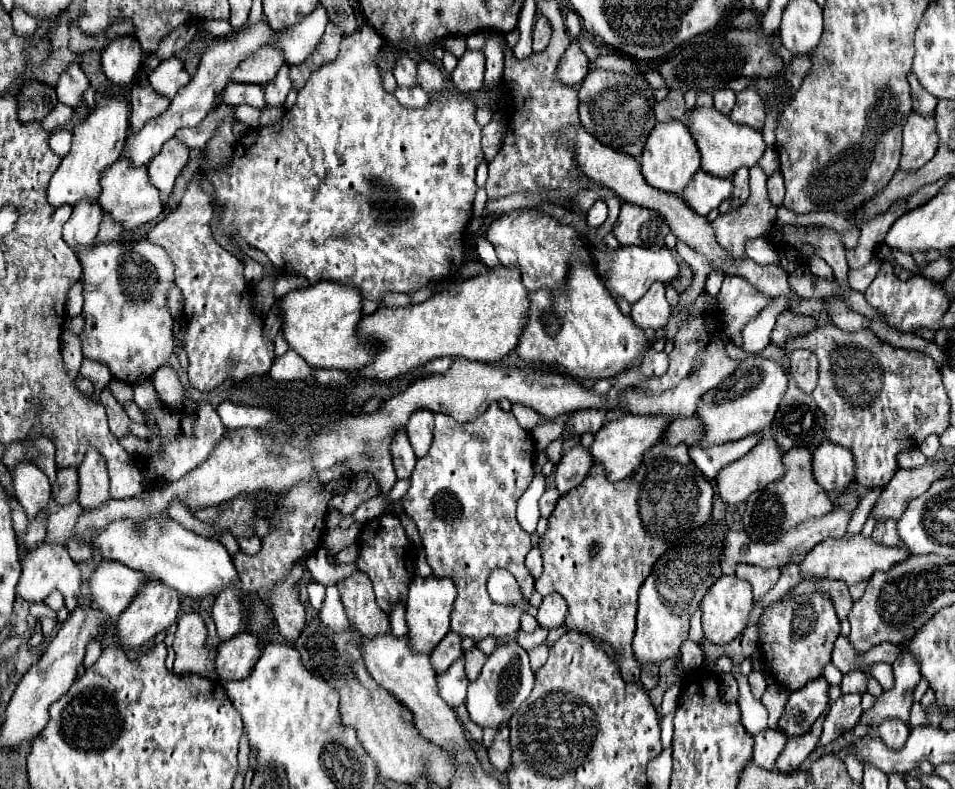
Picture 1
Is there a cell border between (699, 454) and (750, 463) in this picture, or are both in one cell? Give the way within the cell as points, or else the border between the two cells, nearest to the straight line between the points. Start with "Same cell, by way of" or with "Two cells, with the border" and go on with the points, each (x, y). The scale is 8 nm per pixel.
Two cells, with the border (713, 482), (717, 474), (725, 466), (732, 464), (735, 460), (739, 460), (739, 458), (745, 456), (747, 452), (750, 452), (760, 443), (762, 433)

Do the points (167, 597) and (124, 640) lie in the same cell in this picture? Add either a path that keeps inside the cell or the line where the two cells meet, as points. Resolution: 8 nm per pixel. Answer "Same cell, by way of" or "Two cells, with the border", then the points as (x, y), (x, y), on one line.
Same cell, by way of (126, 632)

